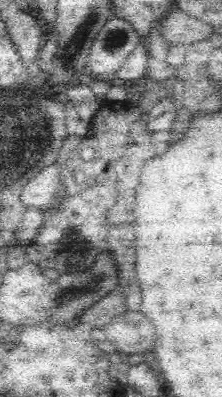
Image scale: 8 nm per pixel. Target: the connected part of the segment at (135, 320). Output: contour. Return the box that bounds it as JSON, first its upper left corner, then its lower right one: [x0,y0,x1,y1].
[104,310,155,359]

